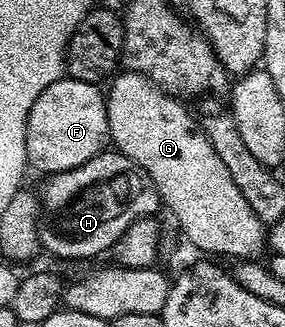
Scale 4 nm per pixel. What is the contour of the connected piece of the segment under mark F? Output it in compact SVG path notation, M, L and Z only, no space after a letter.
M70 77L58 79L37 97L29 111L25 149L32 168L43 171L44 176L56 175L85 165L109 143L107 100L100 84L77 81Z

